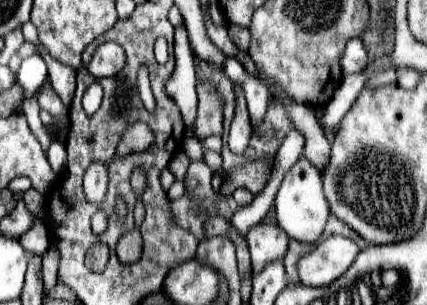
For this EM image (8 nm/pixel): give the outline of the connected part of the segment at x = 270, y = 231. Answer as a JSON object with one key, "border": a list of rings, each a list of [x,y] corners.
{"border":[[[259,223],[251,227],[245,235],[245,241],[251,251],[253,273],[261,271],[265,263],[271,263],[273,259],[283,257],[289,245],[289,237],[277,225],[269,225],[269,223]]]}

